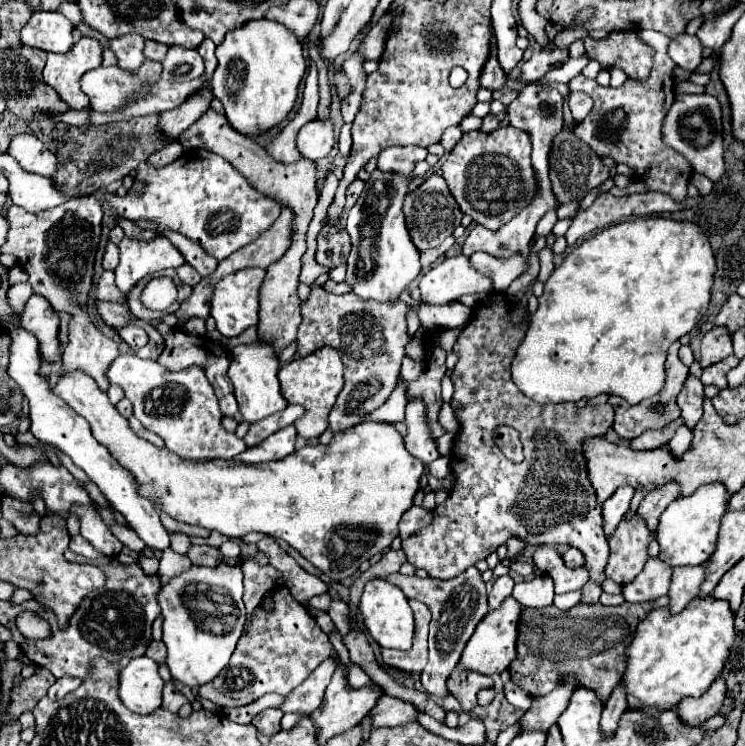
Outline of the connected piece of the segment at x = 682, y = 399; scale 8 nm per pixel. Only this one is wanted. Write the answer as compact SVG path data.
M690 375L684 383L678 399L676 399L676 403L682 411L682 419L684 419L688 429L694 429L702 417L702 401L704 401L702 391L704 391L704 385L700 383L700 379Z

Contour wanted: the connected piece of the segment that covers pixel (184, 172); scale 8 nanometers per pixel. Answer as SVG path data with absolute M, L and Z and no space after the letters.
M203 149L186 151L174 163L160 169L140 163L136 179L146 179L144 195L110 195L110 207L130 221L150 219L160 227L184 233L218 261L258 239L258 235L264 233L282 211L276 201L262 197L250 187L250 183L228 161Z

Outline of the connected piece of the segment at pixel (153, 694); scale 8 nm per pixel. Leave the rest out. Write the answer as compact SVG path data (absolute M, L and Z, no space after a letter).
M148 657L132 659L120 671L118 695L138 715L148 715L162 705L162 687L164 681L158 675L158 665Z

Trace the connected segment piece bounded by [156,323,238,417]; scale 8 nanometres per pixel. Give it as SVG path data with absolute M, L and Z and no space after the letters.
M164 323L158 325L156 329L158 329L160 335L164 337L164 351L162 351L162 355L158 357L158 361L160 361L166 369L170 369L170 371L180 371L180 369L186 369L186 367L192 367L192 365L202 367L204 373L206 373L206 377L208 377L208 381L210 381L212 387L214 387L214 393L216 393L216 397L218 397L218 401L220 401L222 413L234 417L236 411L238 411L238 403L236 403L236 397L234 397L232 381L228 379L228 373L226 373L226 371L228 371L228 363L230 363L230 361L228 361L228 351L222 349L220 345L212 343L208 337L192 337L192 335L186 335L186 333L182 333L180 329L172 329L172 327L164 325Z

